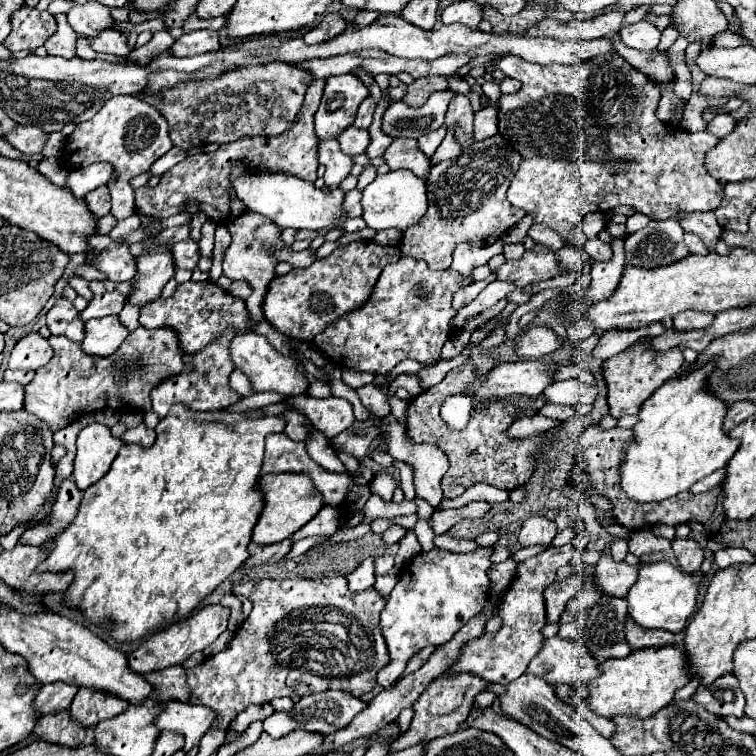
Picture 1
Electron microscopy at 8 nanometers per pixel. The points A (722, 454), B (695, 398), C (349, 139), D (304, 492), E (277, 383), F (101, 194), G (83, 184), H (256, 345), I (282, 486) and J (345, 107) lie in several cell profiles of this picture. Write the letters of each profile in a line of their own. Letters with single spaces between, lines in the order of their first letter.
A B
C
D I
E H
F
G
J

